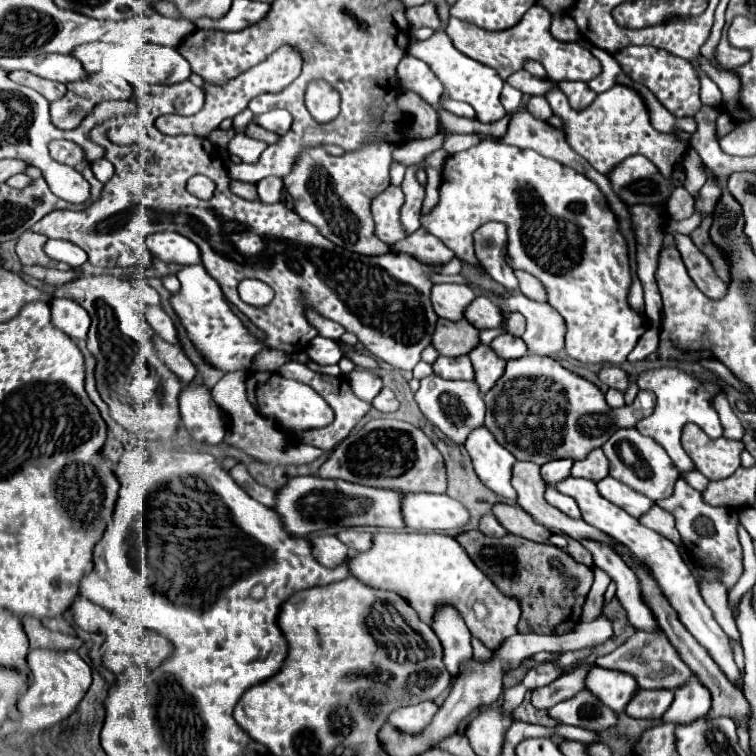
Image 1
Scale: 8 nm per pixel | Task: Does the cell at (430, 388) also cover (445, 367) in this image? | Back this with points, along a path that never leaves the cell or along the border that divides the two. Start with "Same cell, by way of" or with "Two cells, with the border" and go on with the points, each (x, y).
Two cells, with the border (433, 373), (437, 374), (437, 376), (441, 376), (441, 378), (444, 378), (445, 380), (474, 381)

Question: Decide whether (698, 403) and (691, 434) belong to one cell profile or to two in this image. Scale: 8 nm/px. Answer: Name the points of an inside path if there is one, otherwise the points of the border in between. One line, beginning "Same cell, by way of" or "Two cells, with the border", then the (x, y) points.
Two cells, with the border (695, 469), (693, 461), (684, 451), (681, 444), (681, 434), (684, 426), (689, 423), (697, 424), (707, 436), (714, 439), (722, 437)

